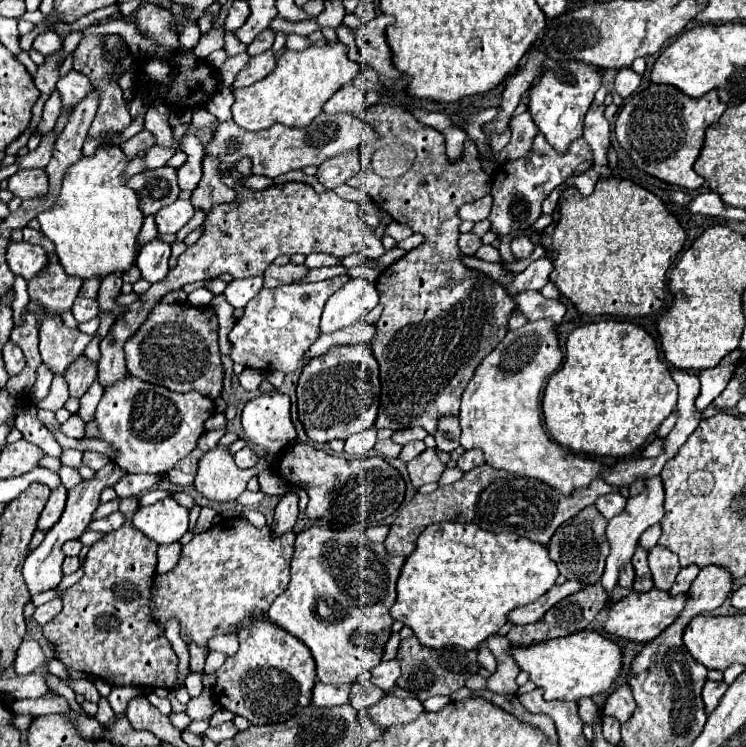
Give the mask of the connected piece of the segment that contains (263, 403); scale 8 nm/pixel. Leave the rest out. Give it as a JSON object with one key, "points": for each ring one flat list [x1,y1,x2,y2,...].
{"points":[[272,391,250,399,242,411,242,425,246,437,262,445,266,453,280,453,288,441,296,439,286,393]]}

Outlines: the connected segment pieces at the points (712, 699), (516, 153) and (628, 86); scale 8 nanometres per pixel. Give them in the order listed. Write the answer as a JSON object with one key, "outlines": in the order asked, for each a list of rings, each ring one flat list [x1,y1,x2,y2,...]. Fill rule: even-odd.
{"outlines":[[[710,679,706,681,706,685,702,689,702,701,704,701,704,707,706,707,708,715,718,707,726,689,728,689,728,685,724,681,710,681]],[[522,113,522,115,514,115,510,119,510,141,508,145,500,151,496,163,504,163,504,161,514,161,516,157,524,157,524,153,528,153,530,145,532,145,532,137,538,133,538,127,534,125,530,113]],[[620,69,618,77,616,77,616,83,614,83,620,97,624,97,624,99,630,97,638,89,638,85,640,85,640,75,638,73,634,73,632,69]]]}

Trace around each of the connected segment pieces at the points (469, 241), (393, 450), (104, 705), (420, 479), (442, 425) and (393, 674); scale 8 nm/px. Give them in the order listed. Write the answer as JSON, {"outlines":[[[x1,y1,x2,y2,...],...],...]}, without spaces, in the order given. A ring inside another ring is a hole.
{"outlines":[[[464,233,464,235,460,235,460,239,458,239,458,249,460,249,464,255,474,255,480,245,482,245,482,243,480,243,480,237,476,237,474,233]],[[386,439,386,441,378,441,376,445,374,445,374,451,376,451,376,455,380,455,380,457,386,457,386,459,396,459,398,455,400,455,400,445,398,443,394,443,392,439]],[[101,698,98,702,98,711,95,718,103,725,114,722,115,713,110,707,106,698]],[[426,449,422,455,418,455,416,459,412,459,408,463,408,473,412,479,412,485,418,489,424,483,432,483,438,481,440,475,444,473,446,465,438,459,436,449]],[[446,415,438,419,438,427,434,431,436,449,450,453,460,445,460,423,458,415]],[[382,661,380,665,376,665,376,669,372,669,370,683,380,687,382,691,390,691,398,677,400,677,398,661]]]}

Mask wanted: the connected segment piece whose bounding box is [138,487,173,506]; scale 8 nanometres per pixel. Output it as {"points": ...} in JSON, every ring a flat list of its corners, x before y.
{"points":[[154,488,145,494,143,494,139,499,139,506,146,506,150,504,154,504,155,502,162,500,168,496,172,496,173,493,169,490,164,490,162,488]]}

